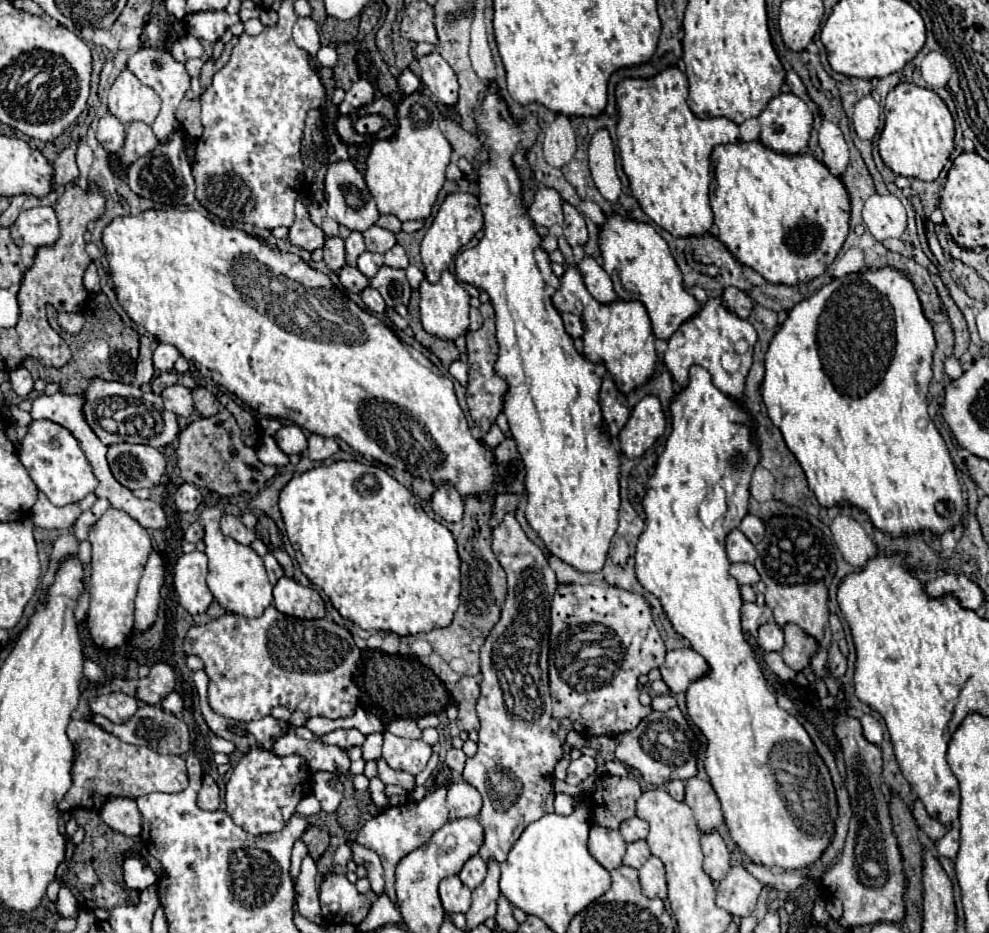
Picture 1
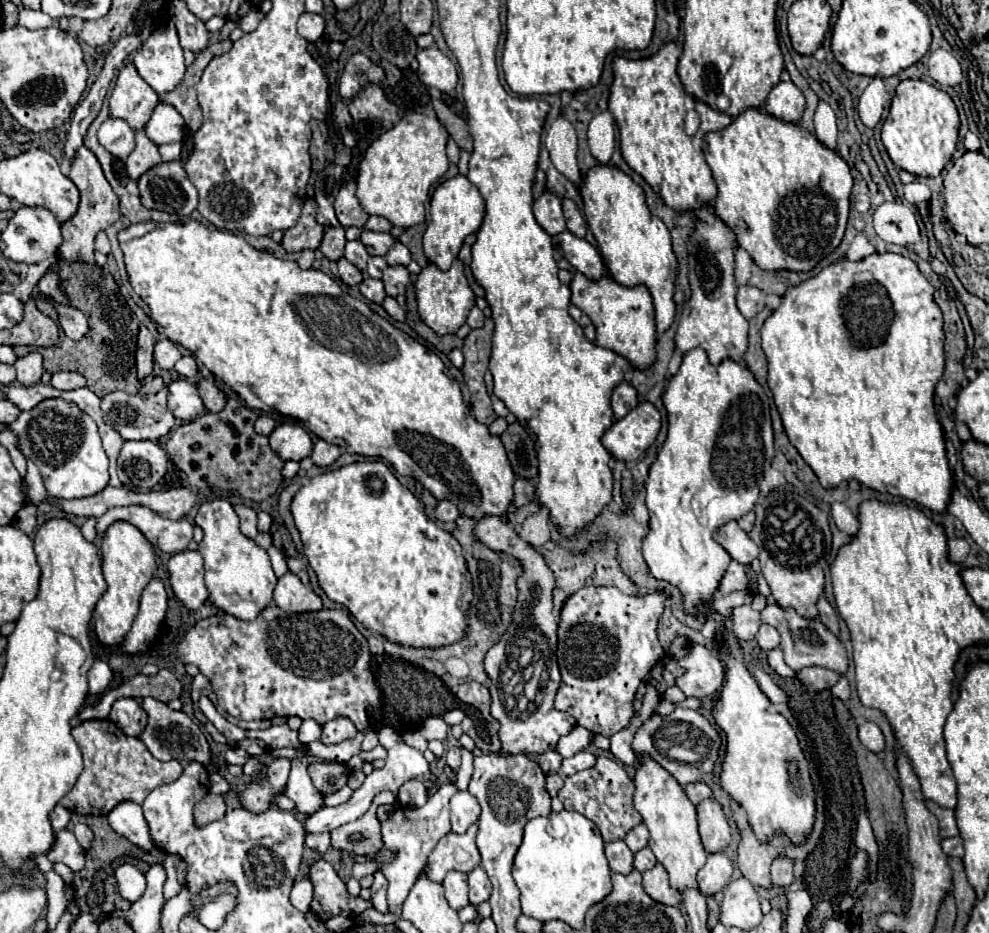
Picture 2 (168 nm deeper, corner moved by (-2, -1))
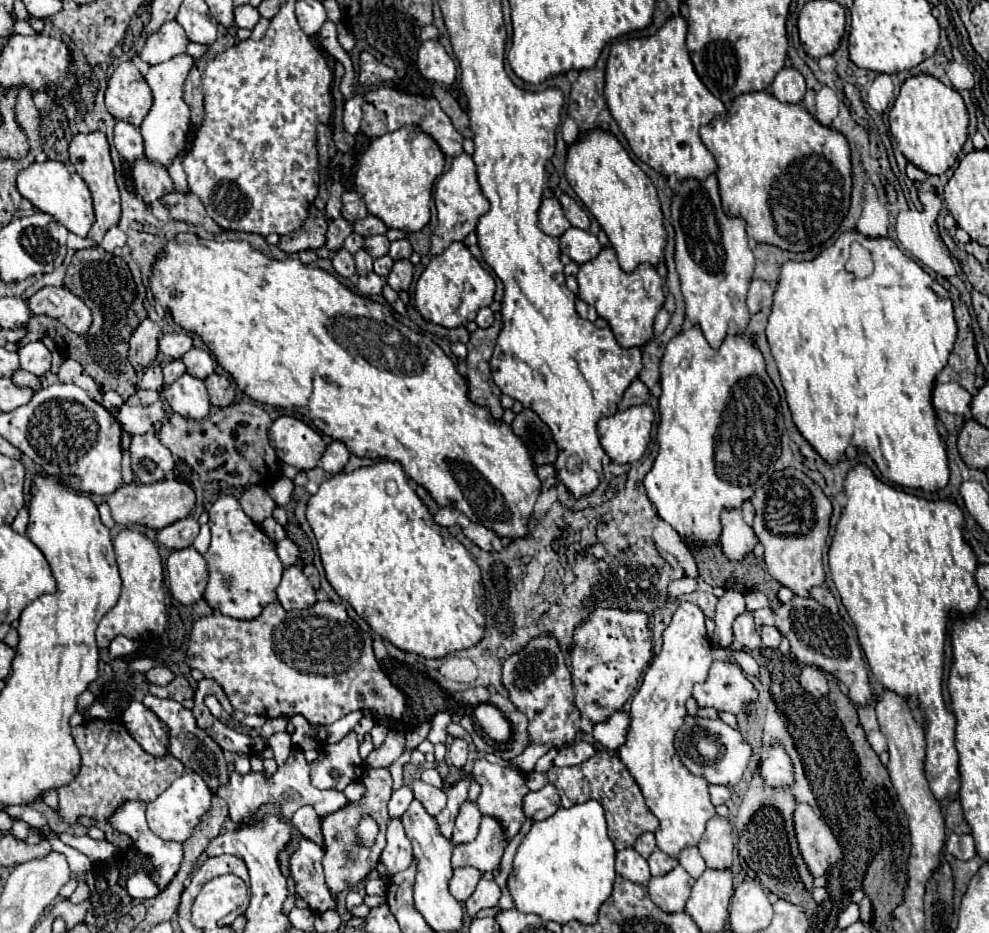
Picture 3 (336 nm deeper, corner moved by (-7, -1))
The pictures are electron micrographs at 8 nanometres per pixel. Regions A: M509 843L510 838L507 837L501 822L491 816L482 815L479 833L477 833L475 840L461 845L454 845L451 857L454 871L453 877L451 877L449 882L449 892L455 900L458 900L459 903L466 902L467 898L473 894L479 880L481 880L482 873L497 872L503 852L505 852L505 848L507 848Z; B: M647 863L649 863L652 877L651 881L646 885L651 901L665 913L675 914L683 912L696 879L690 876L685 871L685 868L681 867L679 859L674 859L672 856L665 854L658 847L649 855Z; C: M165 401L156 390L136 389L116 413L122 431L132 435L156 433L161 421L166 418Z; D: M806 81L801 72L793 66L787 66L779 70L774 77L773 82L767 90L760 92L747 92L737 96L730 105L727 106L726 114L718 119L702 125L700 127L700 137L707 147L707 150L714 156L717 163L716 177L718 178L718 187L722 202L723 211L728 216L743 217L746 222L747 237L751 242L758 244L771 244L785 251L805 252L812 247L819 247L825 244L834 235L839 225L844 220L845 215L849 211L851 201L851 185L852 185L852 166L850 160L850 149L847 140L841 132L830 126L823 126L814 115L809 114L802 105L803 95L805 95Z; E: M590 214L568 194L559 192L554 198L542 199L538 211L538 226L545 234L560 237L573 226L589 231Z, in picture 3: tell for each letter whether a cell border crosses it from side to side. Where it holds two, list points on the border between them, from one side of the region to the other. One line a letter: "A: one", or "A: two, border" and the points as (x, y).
A: two, border (454, 869), (463, 865), (472, 865), (482, 872)
B: two, border (679, 865), (677, 864), (662, 875), (652, 877)
C: two, border (161, 398), (148, 405), (129, 405), (124, 402)
D: two, border (766, 90), (781, 101), (801, 103)
E: two, border (557, 196), (556, 198), (560, 203), (564, 217), (571, 225)

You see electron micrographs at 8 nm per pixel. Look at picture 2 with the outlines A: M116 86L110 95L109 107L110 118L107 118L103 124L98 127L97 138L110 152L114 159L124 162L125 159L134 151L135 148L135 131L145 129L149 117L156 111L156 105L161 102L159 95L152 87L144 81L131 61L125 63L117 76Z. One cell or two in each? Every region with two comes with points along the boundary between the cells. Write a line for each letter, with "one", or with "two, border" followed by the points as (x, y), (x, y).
A: two, border (110, 116), (123, 119), (135, 130)

